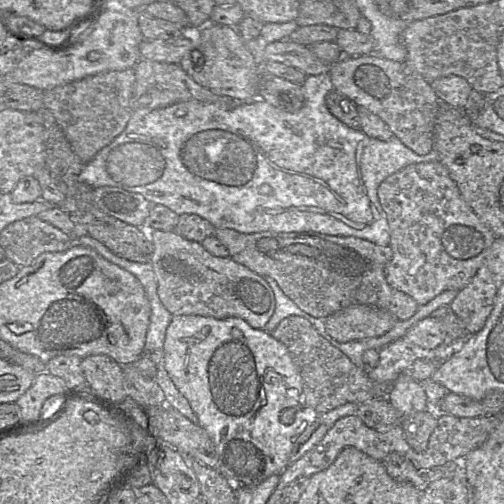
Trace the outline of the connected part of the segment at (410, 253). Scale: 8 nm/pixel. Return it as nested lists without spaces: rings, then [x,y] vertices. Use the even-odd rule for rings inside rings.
[[[440,161],[411,164],[385,178],[379,185],[377,194],[390,229],[390,243],[388,245],[392,249],[392,259],[385,269],[387,282],[393,288],[410,295],[420,306],[428,303],[445,290],[459,291],[464,288],[478,271],[496,236],[464,201],[447,168]]]

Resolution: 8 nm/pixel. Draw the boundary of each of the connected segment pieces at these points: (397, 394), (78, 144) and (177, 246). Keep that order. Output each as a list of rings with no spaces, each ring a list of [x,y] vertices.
[[[399,376],[387,397],[402,417],[428,409],[428,400],[422,384],[408,376]]]
[[[129,68],[123,71],[102,72],[43,91],[43,107],[53,115],[72,149],[84,164],[91,161],[102,148],[110,144],[124,131],[132,115],[131,97],[133,95],[134,83],[135,70],[134,68]]]
[[[147,230],[147,231],[150,235],[150,239],[154,247],[152,258],[150,262],[153,266],[153,270],[156,275],[157,294],[158,294],[158,297],[161,303],[173,316],[200,315],[200,316],[206,316],[206,317],[213,317],[217,319],[224,319],[228,317],[238,317],[246,321],[251,327],[255,329],[263,329],[265,327],[265,325],[268,323],[269,319],[271,318],[275,310],[275,296],[274,296],[274,293],[271,287],[269,286],[269,284],[266,282],[266,280],[262,276],[251,271],[246,266],[235,262],[230,256],[218,257],[218,256],[212,255],[201,245],[201,243],[192,241],[192,240],[188,240],[178,235],[174,231],[161,231],[161,230]]]

